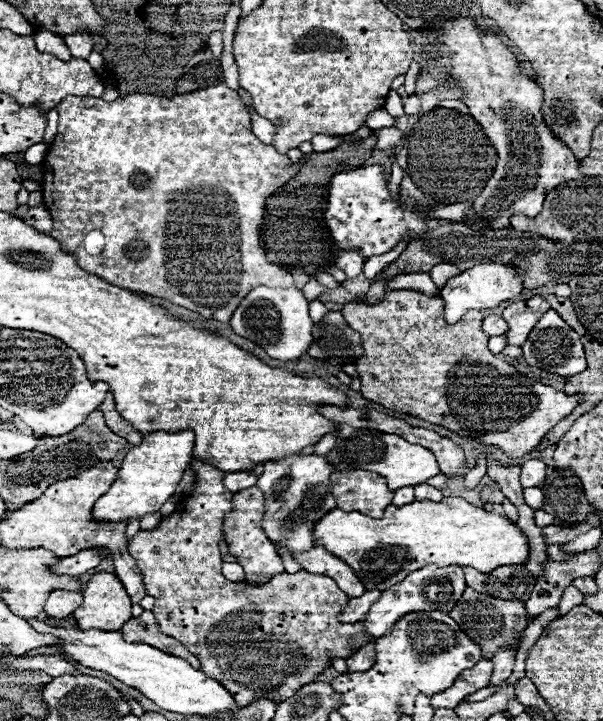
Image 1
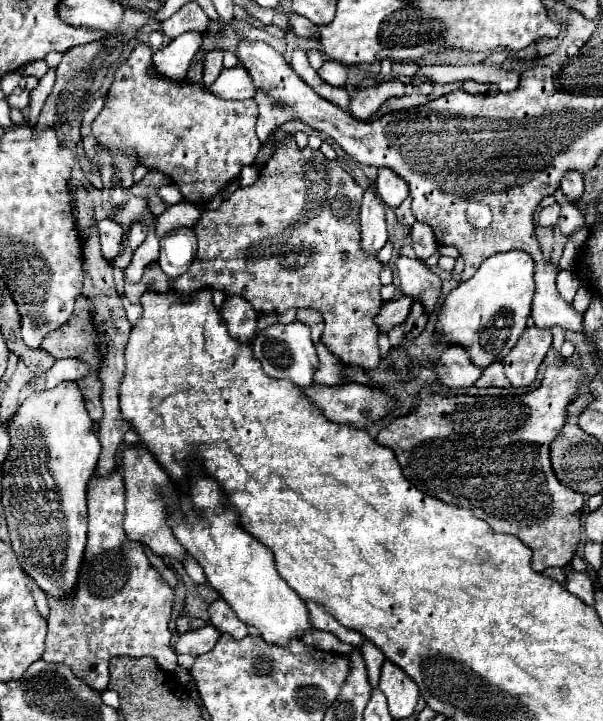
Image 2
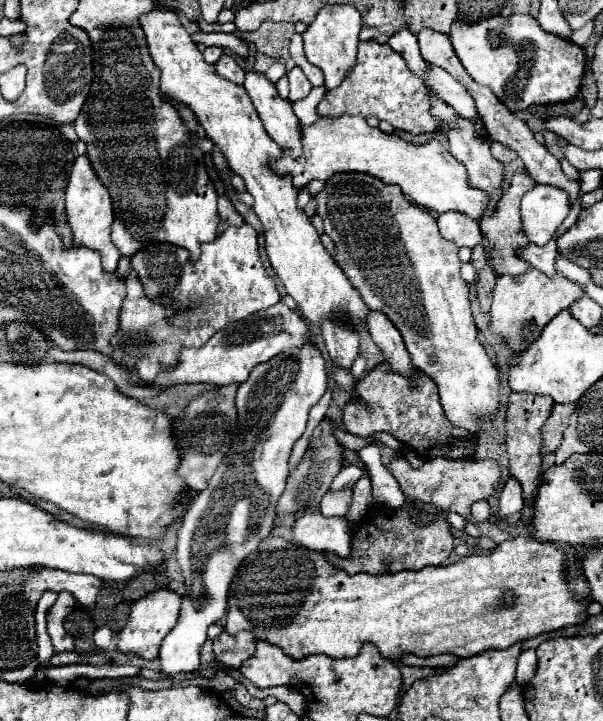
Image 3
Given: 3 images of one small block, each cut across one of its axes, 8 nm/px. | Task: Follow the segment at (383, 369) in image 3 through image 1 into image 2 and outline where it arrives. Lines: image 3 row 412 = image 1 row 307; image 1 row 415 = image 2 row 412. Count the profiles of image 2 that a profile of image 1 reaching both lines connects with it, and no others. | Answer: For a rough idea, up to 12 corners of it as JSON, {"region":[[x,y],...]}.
{"region":[[586,380],[520,396],[430,384],[376,442],[424,494],[564,566],[582,494],[550,444]]}

